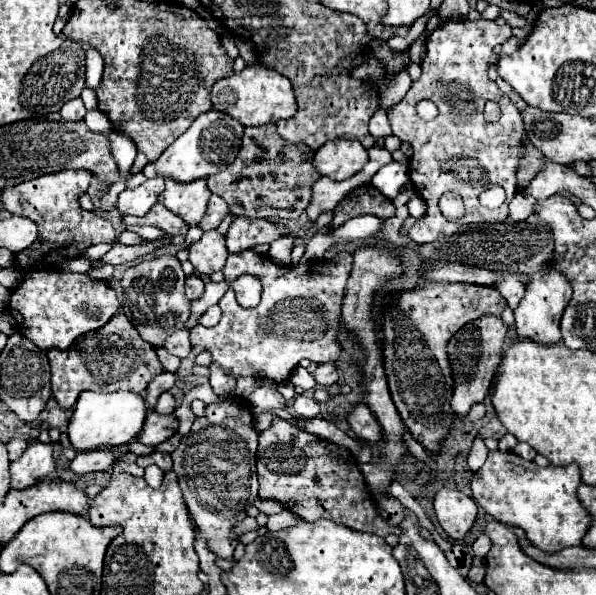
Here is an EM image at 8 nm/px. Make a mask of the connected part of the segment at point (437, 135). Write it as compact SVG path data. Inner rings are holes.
M461 19L461 21L445 21L441 27L437 27L429 39L427 39L427 55L421 61L421 69L423 75L421 79L413 81L411 89L407 91L407 95L395 103L389 109L389 123L393 127L393 135L397 135L399 139L407 141L413 149L413 157L409 161L409 171L411 171L411 181L415 185L415 191L423 197L423 201L427 203L427 213L417 219L409 231L407 237L415 243L429 243L429 241L437 241L437 239L445 239L457 233L459 225L465 223L483 223L483 221L505 221L507 219L507 205L515 195L515 173L517 173L517 161L523 155L521 147L523 147L523 121L521 121L521 113L519 109L513 105L513 101L501 93L501 89L497 87L495 81L489 79L487 69L491 63L491 57L495 55L497 47L501 47L507 39L511 37L511 27L503 25L499 27L495 21L487 21L487 19ZM421 99L431 99L437 109L439 109L439 117L433 121L423 121L415 115L415 103ZM485 101L497 101L501 107L501 119L495 123L487 123L483 119L483 107ZM489 185L501 185L507 193L505 203L499 209L487 209L481 207L477 197L483 189L487 189ZM445 193L457 193L463 197L467 215L459 221L459 223L449 223L445 221L445 217L441 215L437 203L439 197Z

